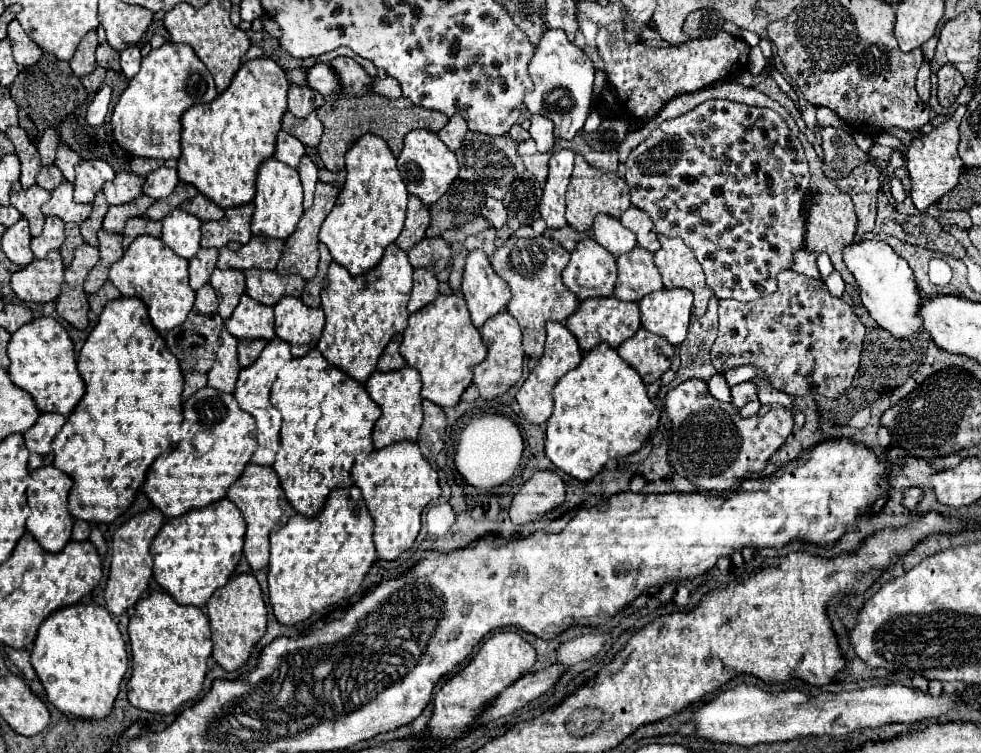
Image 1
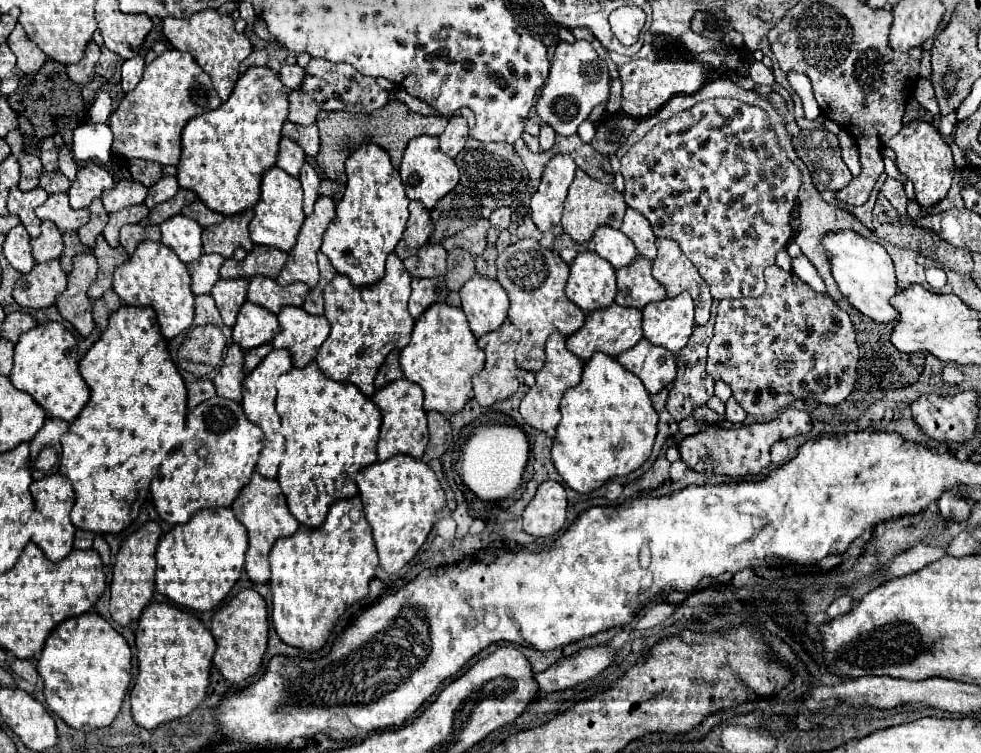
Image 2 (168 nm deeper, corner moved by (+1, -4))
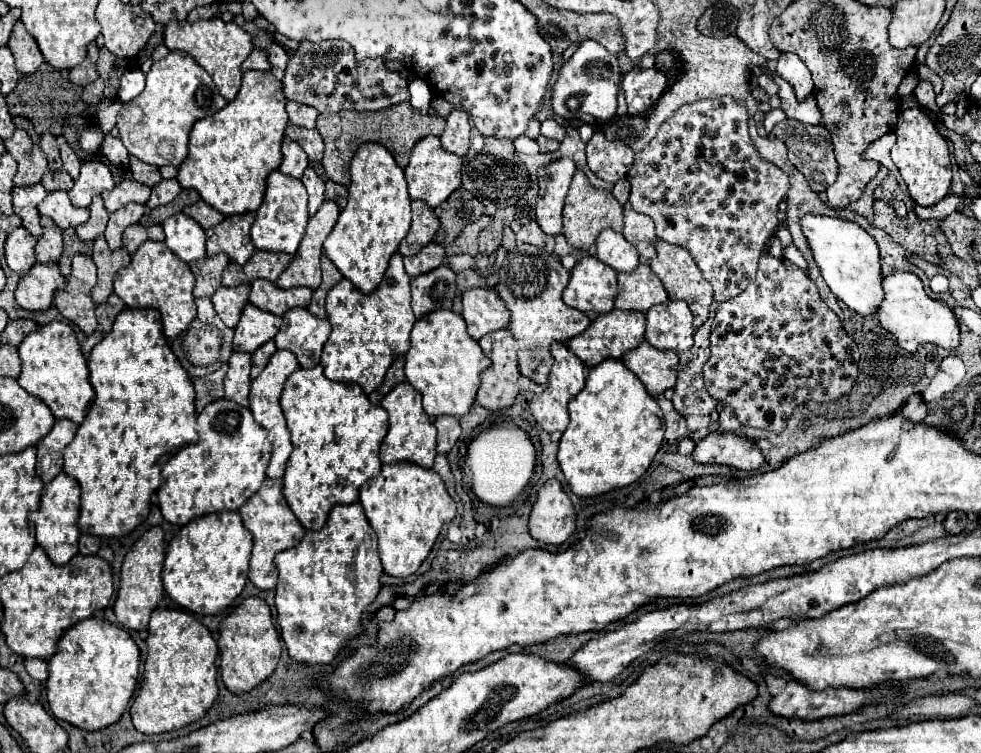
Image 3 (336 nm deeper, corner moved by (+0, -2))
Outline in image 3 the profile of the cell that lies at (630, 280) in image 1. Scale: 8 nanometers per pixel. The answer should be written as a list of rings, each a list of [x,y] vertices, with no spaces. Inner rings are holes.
[[[638,265],[632,273],[618,273],[616,309],[646,313],[650,307],[666,303],[668,293],[648,265]]]

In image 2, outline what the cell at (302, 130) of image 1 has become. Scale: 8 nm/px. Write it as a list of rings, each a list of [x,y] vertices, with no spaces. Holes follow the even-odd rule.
[[[287,121],[283,125],[283,135],[287,139],[299,143],[309,157],[315,157],[317,155],[317,151],[319,151],[319,131],[317,131],[315,125],[303,127],[303,125],[297,125],[297,123]]]

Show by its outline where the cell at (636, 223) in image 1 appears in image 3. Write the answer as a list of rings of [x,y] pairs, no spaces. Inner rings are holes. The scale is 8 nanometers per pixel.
[[[624,205],[624,237],[630,241],[640,257],[652,259],[656,255],[656,233],[654,221],[642,213],[636,213],[630,205]]]

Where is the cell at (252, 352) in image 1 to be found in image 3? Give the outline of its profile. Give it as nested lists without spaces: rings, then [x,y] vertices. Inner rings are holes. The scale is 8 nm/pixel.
[[[266,341],[264,345],[260,345],[260,347],[252,353],[252,379],[256,379],[256,377],[262,373],[262,369],[266,367],[268,359],[270,359],[274,353],[276,353],[274,341]]]

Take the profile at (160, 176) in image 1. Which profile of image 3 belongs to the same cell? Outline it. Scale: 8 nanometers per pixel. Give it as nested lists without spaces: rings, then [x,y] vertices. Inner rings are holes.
[[[162,179],[154,189],[152,189],[152,197],[148,199],[148,207],[154,209],[154,207],[160,207],[160,205],[166,205],[170,203],[178,193],[180,193],[180,183],[176,179]]]

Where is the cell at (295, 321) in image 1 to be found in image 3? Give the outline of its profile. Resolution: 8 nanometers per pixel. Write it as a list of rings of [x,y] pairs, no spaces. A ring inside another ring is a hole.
[[[294,307],[284,313],[274,343],[278,349],[292,351],[300,367],[308,369],[320,363],[320,353],[330,331],[332,325],[328,319],[318,319],[304,307]]]

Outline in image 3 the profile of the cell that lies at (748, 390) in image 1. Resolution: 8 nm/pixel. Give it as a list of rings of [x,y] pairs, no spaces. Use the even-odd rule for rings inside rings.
[[[722,409],[720,411],[720,419],[718,419],[718,427],[720,431],[738,431],[740,425],[738,425],[738,419],[734,417],[734,413],[730,413],[730,409]]]

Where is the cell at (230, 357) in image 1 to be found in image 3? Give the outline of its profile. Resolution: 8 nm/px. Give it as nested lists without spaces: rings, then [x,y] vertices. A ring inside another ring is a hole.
[[[232,353],[228,361],[230,369],[224,379],[224,389],[226,389],[226,399],[236,401],[240,405],[248,405],[248,393],[250,393],[250,369],[252,369],[252,359],[246,353]]]

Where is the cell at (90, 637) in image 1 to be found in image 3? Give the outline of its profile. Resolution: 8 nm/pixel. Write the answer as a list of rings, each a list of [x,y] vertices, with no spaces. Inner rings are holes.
[[[90,617],[62,635],[56,655],[48,661],[48,673],[46,693],[52,715],[82,731],[98,731],[116,723],[132,699],[140,673],[140,649],[124,629]]]

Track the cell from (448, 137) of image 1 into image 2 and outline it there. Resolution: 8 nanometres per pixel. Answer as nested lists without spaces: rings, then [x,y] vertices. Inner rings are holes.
[[[451,117],[447,129],[439,137],[441,151],[447,153],[449,157],[457,157],[457,153],[465,147],[465,141],[469,137],[467,131],[469,131],[469,127],[467,127],[465,117]]]

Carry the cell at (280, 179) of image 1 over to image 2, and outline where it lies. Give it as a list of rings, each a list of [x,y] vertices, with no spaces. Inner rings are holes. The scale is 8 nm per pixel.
[[[271,167],[261,181],[261,199],[255,205],[255,217],[249,225],[251,241],[257,245],[269,245],[277,247],[281,251],[291,251],[295,245],[295,237],[303,225],[303,191],[301,183],[297,183],[295,177],[281,171],[279,167]]]

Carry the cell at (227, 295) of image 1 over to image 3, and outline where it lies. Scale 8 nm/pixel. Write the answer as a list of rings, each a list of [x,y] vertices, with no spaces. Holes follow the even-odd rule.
[[[242,283],[238,287],[220,287],[214,297],[214,309],[220,315],[220,319],[226,323],[226,327],[236,327],[242,315],[242,309],[248,303],[248,295],[250,295],[250,285]]]

